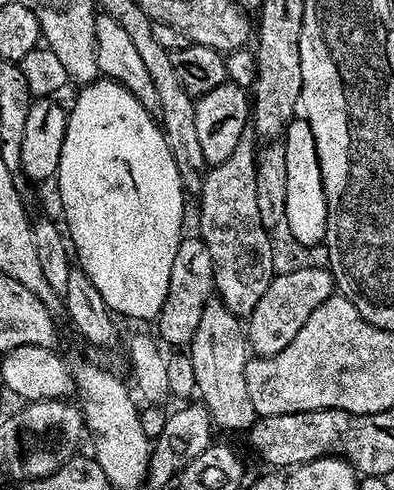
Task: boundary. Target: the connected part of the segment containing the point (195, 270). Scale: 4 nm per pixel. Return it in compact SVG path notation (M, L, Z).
M195 237L195 239L185 238L176 264L173 265L169 296L156 321L156 325L162 328L160 339L163 344L168 343L184 349L193 343L195 333L199 331L203 320L206 318L206 306L211 302L216 288L214 258L210 247L200 237Z

